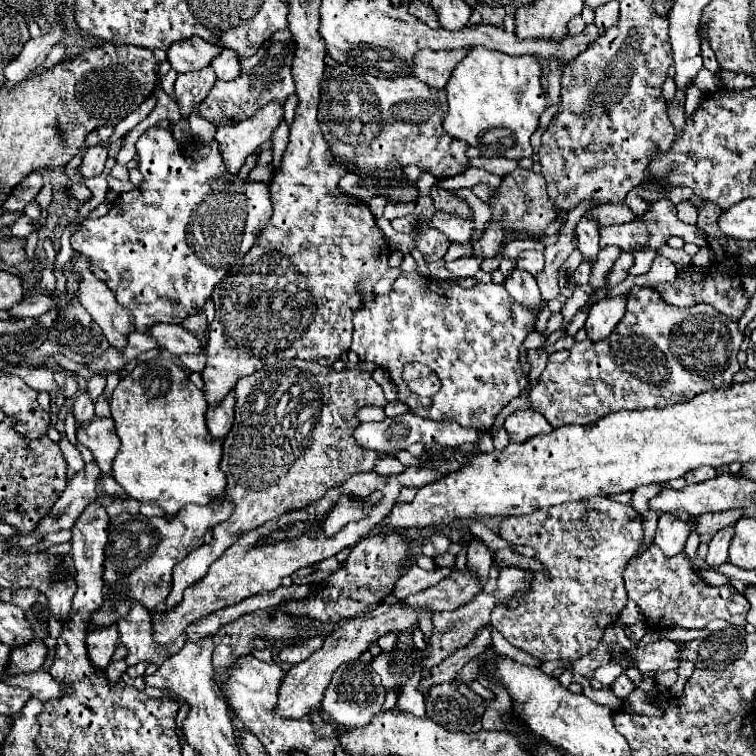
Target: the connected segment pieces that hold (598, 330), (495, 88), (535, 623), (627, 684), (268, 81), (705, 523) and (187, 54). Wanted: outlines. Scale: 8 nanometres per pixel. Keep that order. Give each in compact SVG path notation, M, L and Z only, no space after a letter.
M604 295L598 299L588 315L586 321L586 333L592 341L606 339L612 329L618 325L618 321L626 313L626 297L624 295Z
M472 47L450 75L444 129L450 137L478 147L484 157L522 159L532 155L530 135L538 129L538 117L544 109L546 97L540 87L540 61L534 55L512 57Z
M590 497L586 501L576 501L574 505L558 505L526 517L504 517L498 525L498 535L514 547L526 545L536 549L536 559L546 567L548 575L532 571L530 589L516 593L520 607L508 609L498 603L491 613L491 624L510 645L540 661L564 661L572 665L594 651L602 643L606 629L618 619L620 611L628 603L622 573L626 563L644 549L644 529L640 519L642 517L638 517L638 511L632 505L622 505L608 497Z
M622 673L612 685L610 685L610 691L618 697L618 699L626 699L630 695L630 691L635 689L634 683Z
M288 29L276 31L266 45L262 45L252 57L246 57L240 61L240 77L234 81L216 81L208 97L196 107L198 115L212 125L236 125L238 121L244 121L246 117L254 115L262 105L270 101L284 103L296 89L294 79L290 75L290 65L294 57L294 43Z
M732 509L724 513L706 513L696 517L696 533L698 535L714 535L716 531L734 525L742 517L742 509Z
M190 37L186 41L176 41L166 51L172 69L178 73L202 69L210 65L212 57L218 53L220 53L220 47L204 41L202 37Z

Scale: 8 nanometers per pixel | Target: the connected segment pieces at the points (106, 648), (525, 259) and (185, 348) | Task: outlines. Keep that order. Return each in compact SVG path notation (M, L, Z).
M104 627L104 629L94 629L86 637L86 647L88 647L88 657L92 665L100 671L106 669L106 665L112 661L114 649L118 643L118 629L116 627Z
M524 251L518 255L516 267L522 271L528 271L530 275L538 275L544 269L544 255L540 251Z
M154 325L154 329L150 329L148 335L156 337L158 345L174 355L200 353L200 341L180 325Z

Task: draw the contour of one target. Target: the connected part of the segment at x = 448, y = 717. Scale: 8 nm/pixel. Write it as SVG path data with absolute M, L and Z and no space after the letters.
M450 681L434 685L426 695L426 717L446 727L448 731L462 733L480 731L482 713L484 699L476 695L466 683Z

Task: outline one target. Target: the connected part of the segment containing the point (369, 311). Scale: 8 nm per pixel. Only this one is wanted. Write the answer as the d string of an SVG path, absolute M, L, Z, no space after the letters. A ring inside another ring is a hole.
M402 273L394 281L390 293L378 295L374 301L366 301L354 315L352 351L356 351L362 361L372 361L388 371L398 389L398 401L406 403L412 413L432 421L454 421L462 427L488 431L496 415L528 387L528 375L522 373L518 357L524 339L534 331L534 321L534 313L516 303L504 285L490 281L476 283L474 287L462 287L460 283L440 281L420 273ZM414 361L430 367L440 377L442 387L434 397L418 397L402 381L402 367Z

